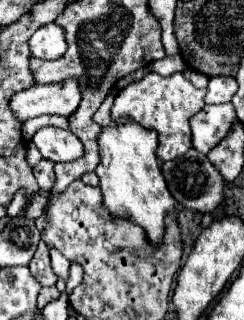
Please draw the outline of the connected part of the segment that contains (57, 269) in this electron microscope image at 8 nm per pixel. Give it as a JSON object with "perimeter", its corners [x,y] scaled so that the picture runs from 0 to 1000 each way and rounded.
{"perimeter":[[[221,772],[201,778],[205,806],[209,806],[209,831],[221,853],[275,875],[279,850],[287,838],[287,819],[258,800],[250,791],[238,788]]]}

